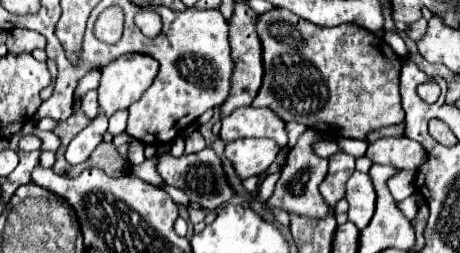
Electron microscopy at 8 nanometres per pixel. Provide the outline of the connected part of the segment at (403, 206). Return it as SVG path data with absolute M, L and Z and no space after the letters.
M412 194L412 196L408 196L404 202L400 202L398 204L400 206L400 210L402 210L402 214L408 218L408 220L414 220L416 218L416 212L418 212L418 202L416 202L416 194Z

